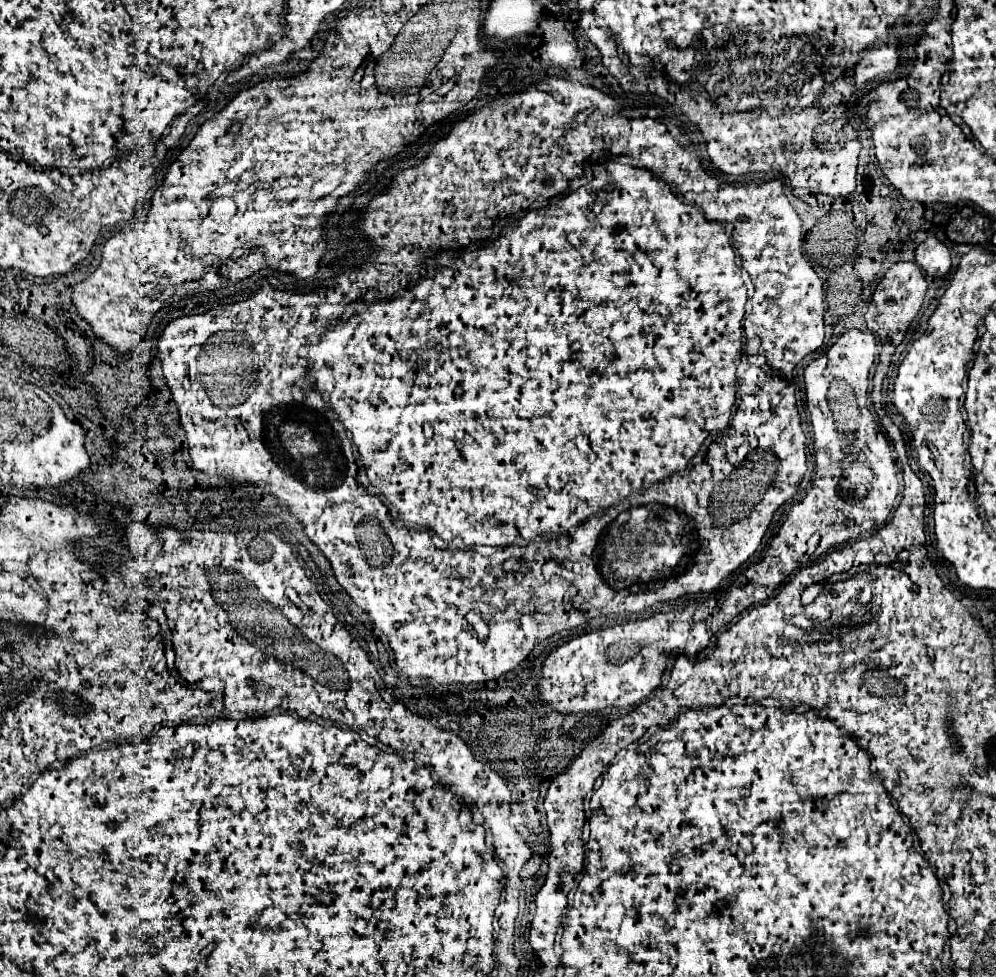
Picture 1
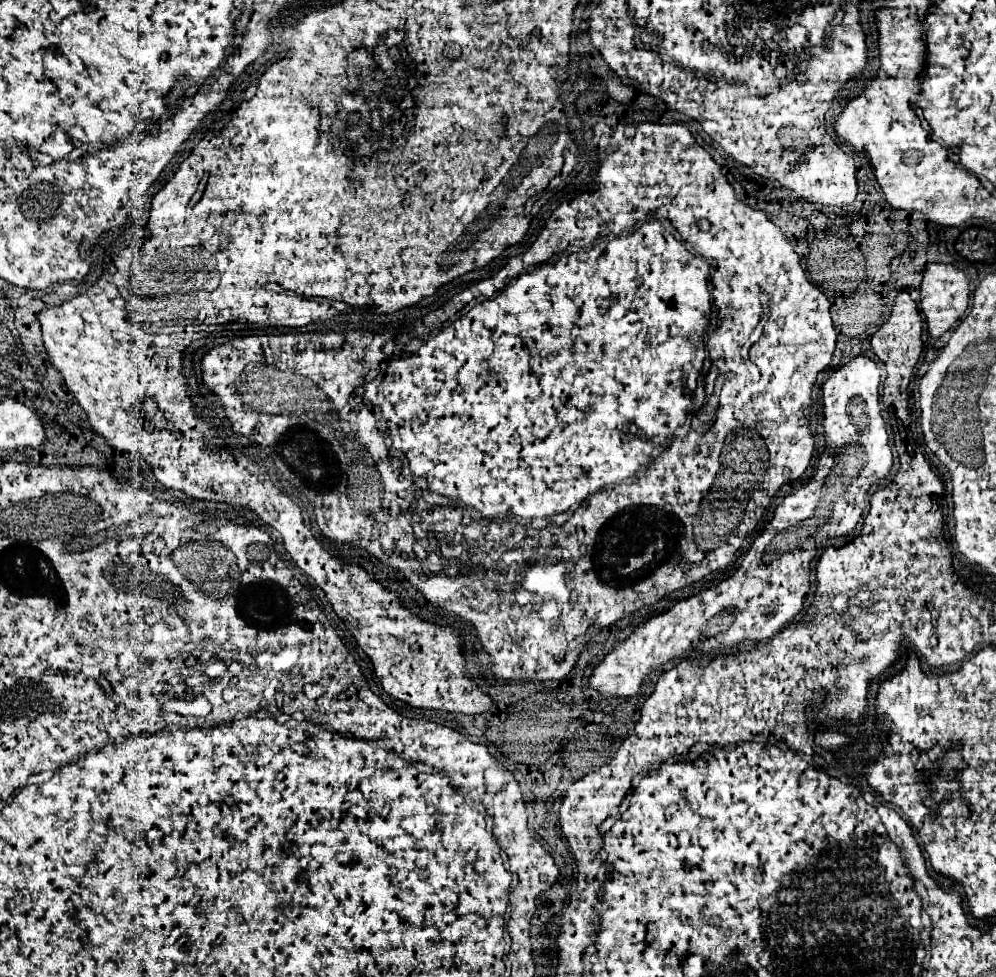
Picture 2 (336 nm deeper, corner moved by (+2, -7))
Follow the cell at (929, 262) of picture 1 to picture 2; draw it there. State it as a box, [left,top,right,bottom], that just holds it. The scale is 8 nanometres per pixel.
[920,263,970,337]

